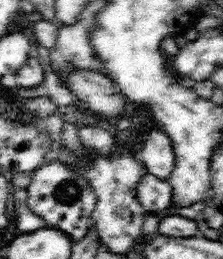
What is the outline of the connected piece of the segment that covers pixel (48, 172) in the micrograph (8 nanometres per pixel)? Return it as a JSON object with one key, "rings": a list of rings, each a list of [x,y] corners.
{"rings":[[[54,159],[32,171],[30,185],[26,187],[26,207],[52,225],[52,229],[62,229],[74,237],[74,241],[78,241],[94,223],[92,213],[96,209],[96,193],[90,181],[74,165]]]}

